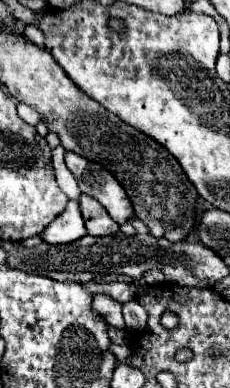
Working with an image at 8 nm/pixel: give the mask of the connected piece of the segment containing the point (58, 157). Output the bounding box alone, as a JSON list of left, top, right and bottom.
[52,145,82,201]

